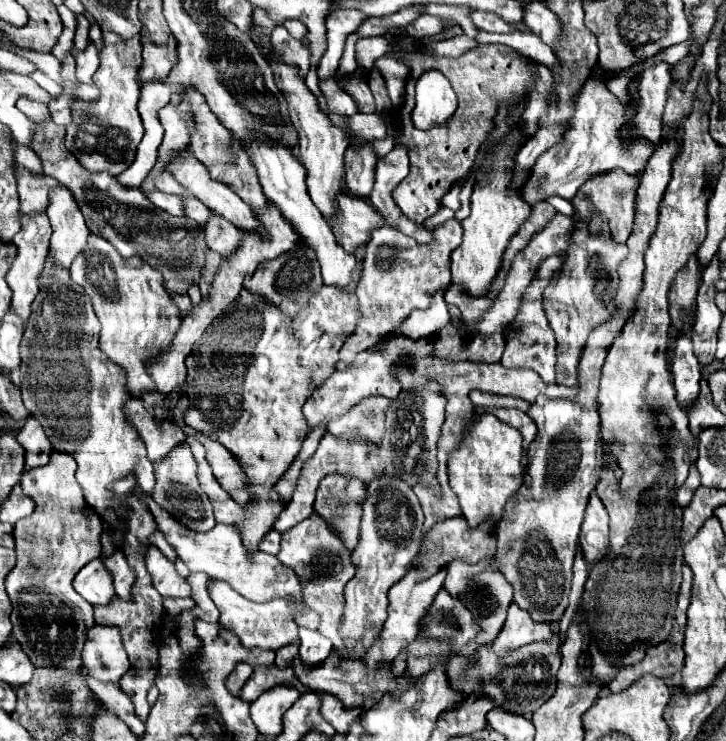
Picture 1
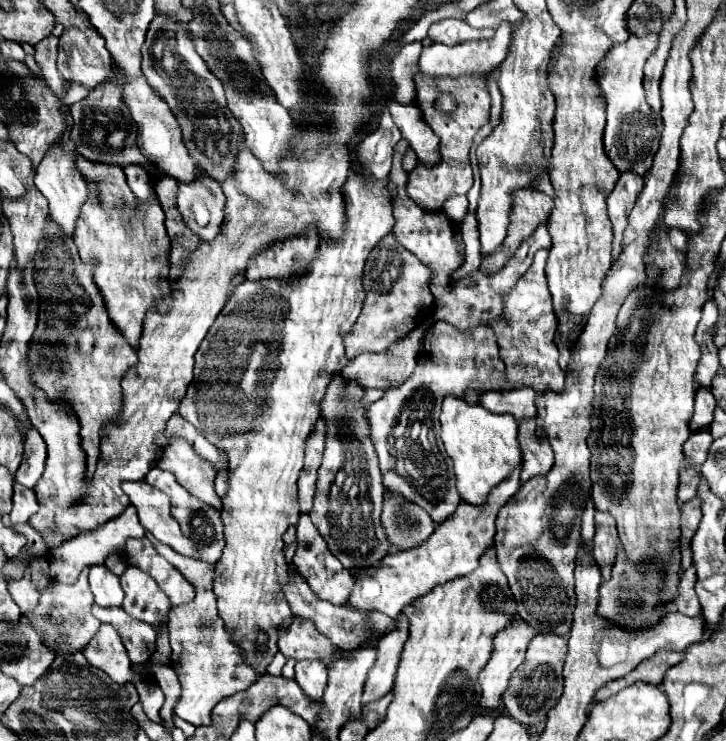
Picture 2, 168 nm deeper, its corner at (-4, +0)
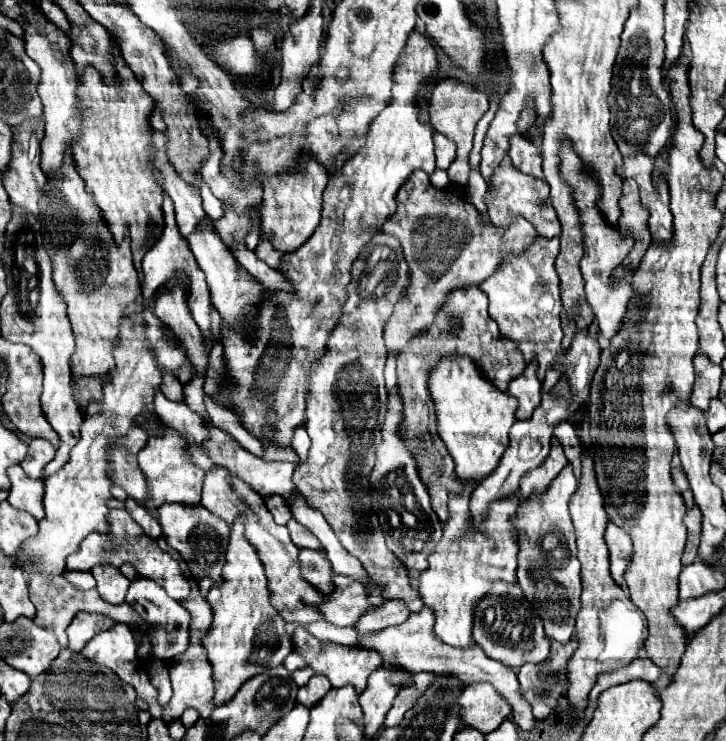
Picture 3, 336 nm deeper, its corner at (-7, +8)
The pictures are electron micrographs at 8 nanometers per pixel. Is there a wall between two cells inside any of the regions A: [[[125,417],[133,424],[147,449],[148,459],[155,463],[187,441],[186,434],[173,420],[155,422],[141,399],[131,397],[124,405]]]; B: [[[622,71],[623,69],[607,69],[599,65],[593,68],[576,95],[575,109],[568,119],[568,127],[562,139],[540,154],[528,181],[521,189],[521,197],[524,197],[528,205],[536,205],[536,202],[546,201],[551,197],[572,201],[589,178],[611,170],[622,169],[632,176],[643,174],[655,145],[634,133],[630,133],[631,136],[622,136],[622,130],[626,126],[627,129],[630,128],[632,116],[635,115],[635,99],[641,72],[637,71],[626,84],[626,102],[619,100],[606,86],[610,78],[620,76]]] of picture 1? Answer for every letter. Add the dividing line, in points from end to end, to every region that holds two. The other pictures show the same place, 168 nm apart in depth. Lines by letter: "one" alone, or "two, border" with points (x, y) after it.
A: one
B: one

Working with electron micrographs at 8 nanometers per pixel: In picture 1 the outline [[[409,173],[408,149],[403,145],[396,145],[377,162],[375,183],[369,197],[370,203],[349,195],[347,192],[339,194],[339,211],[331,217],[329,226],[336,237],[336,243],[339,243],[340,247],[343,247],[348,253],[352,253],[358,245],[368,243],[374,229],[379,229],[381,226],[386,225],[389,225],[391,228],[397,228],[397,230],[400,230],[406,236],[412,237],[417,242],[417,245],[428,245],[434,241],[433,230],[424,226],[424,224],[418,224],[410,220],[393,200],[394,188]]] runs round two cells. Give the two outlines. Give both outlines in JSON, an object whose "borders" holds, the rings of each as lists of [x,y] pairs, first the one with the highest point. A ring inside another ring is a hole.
{"borders":[[[[403,145],[394,146],[377,162],[370,203],[387,219],[391,228],[412,237],[417,245],[428,245],[434,241],[433,230],[410,220],[393,200],[394,188],[409,173],[408,149]]],[[[339,194],[339,211],[329,220],[329,226],[336,237],[336,243],[348,253],[358,245],[368,243],[374,229],[387,225],[387,219],[369,202],[349,195]]]]}

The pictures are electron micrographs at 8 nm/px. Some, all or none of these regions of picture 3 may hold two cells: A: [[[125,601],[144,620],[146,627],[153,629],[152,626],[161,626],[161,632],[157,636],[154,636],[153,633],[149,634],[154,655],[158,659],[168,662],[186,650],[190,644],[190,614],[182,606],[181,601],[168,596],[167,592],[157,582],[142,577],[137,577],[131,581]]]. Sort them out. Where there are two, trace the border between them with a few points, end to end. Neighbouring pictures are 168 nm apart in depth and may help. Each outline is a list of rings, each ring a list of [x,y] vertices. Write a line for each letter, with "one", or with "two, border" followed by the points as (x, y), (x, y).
A: one

